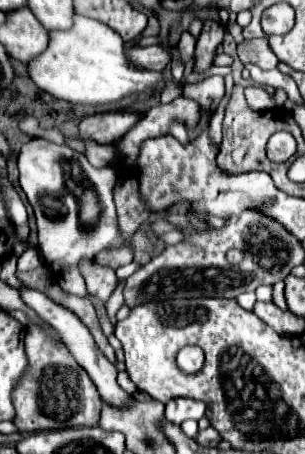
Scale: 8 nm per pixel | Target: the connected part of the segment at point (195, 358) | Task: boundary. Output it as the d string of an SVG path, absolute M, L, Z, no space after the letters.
M184 347L178 353L178 367L186 373L198 373L204 365L204 353L200 347Z

